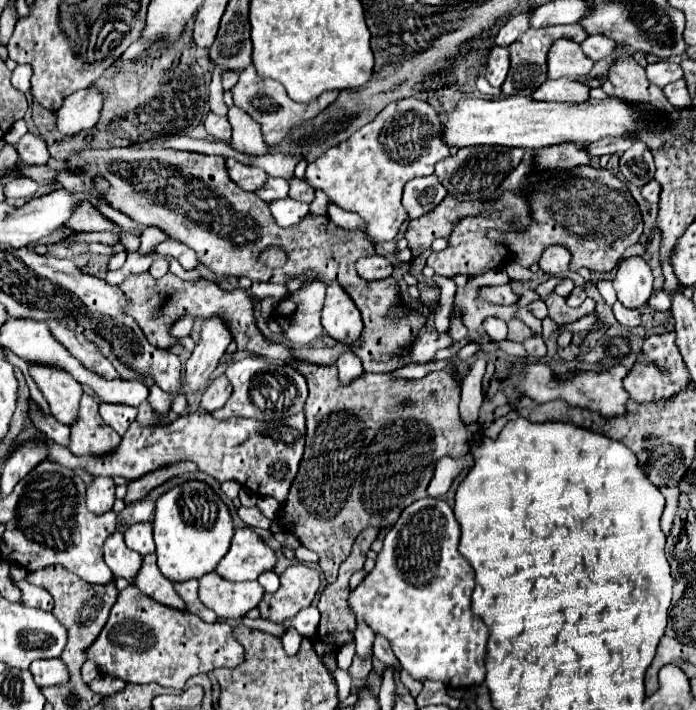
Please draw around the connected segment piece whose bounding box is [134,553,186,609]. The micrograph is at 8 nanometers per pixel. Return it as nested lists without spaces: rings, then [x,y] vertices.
[[[156,553],[142,557],[142,567],[134,577],[134,585],[148,597],[160,601],[162,605],[172,605],[174,609],[186,609],[184,601],[174,593],[172,583],[160,573],[156,565]]]

